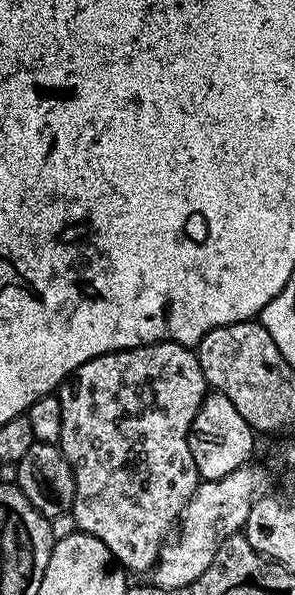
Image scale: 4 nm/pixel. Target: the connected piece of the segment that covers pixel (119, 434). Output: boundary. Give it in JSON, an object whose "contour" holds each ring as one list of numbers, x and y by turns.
{"contour":[[156,341,153,345,140,345,138,349,119,349,115,353,104,353,87,363,80,365,70,377,65,378,59,386,59,396,63,407,63,431,61,432,61,453,67,459,71,471,75,475,75,503,72,515,80,532,99,539,109,549,117,565,126,570,141,573,152,570,157,564,161,549,170,540,175,526,181,520,181,512,193,497,199,484,195,459,189,446,189,428,203,403,207,386,203,367,199,367,196,352,190,346,180,345,174,341]]}

